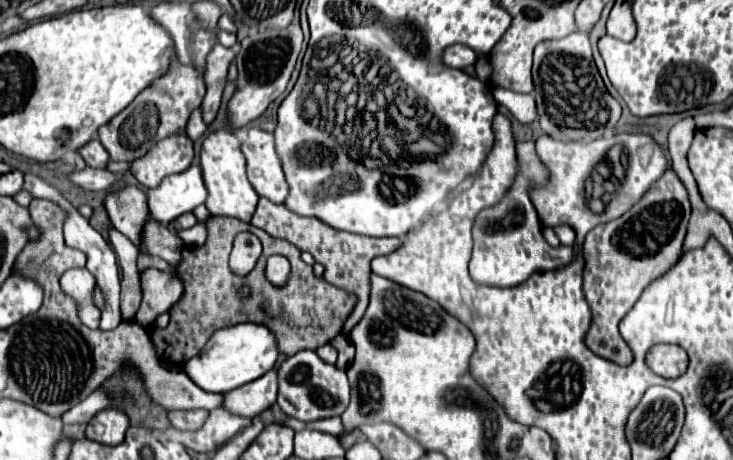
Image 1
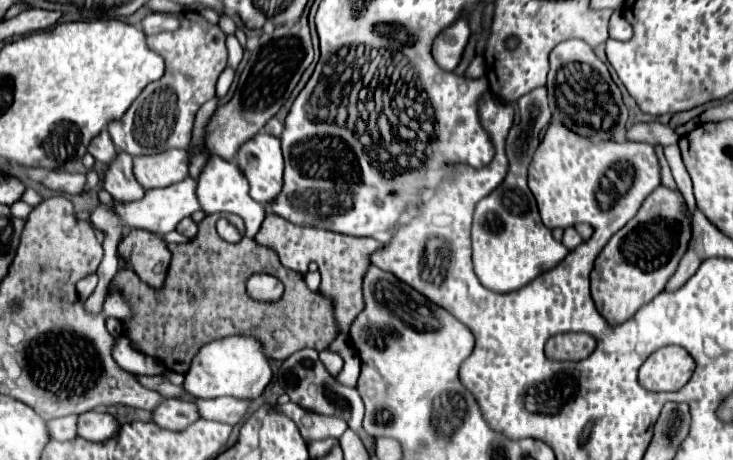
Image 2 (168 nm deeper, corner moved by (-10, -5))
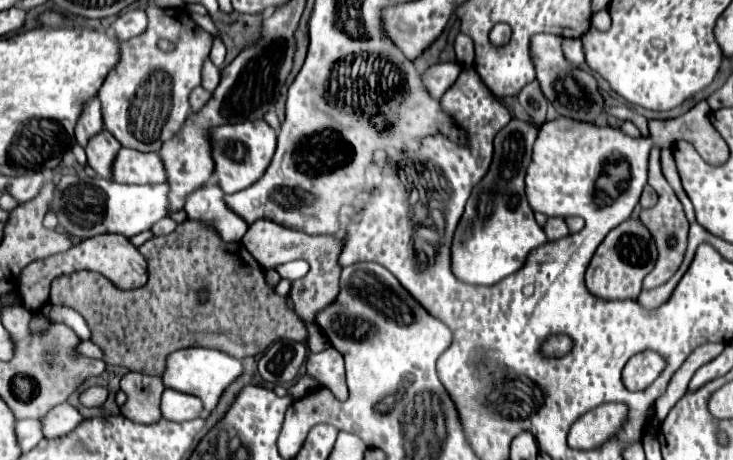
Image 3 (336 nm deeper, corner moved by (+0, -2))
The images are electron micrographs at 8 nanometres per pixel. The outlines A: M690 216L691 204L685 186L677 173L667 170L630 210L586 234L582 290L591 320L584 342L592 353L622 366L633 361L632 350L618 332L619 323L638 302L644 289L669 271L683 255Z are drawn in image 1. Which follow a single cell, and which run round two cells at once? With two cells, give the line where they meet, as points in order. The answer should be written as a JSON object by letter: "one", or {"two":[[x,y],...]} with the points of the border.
{"A":"one"}

